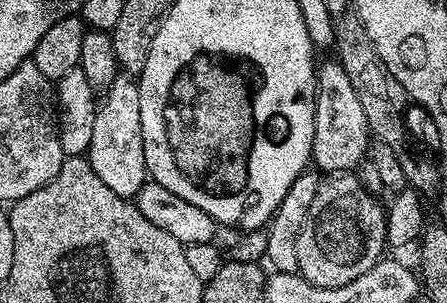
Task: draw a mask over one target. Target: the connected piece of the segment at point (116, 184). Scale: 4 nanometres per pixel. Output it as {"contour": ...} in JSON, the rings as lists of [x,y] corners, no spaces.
{"contour":[[[118,75],[106,97],[109,98],[102,107],[100,104],[93,118],[87,160],[95,175],[99,175],[115,195],[133,199],[147,184],[145,140],[141,134],[141,90],[130,76]]]}

